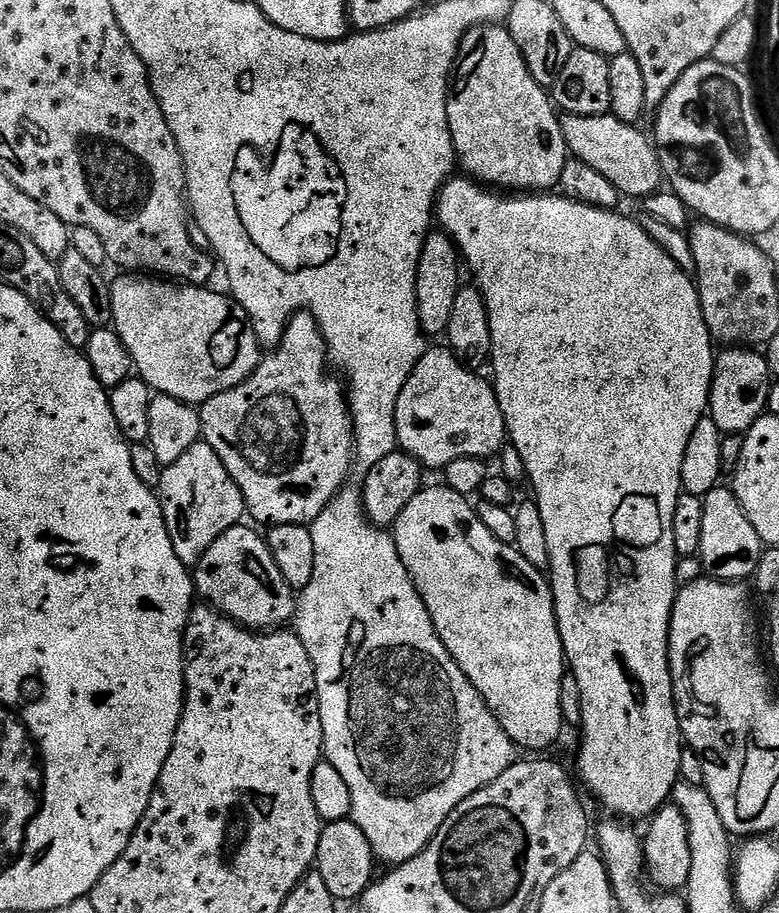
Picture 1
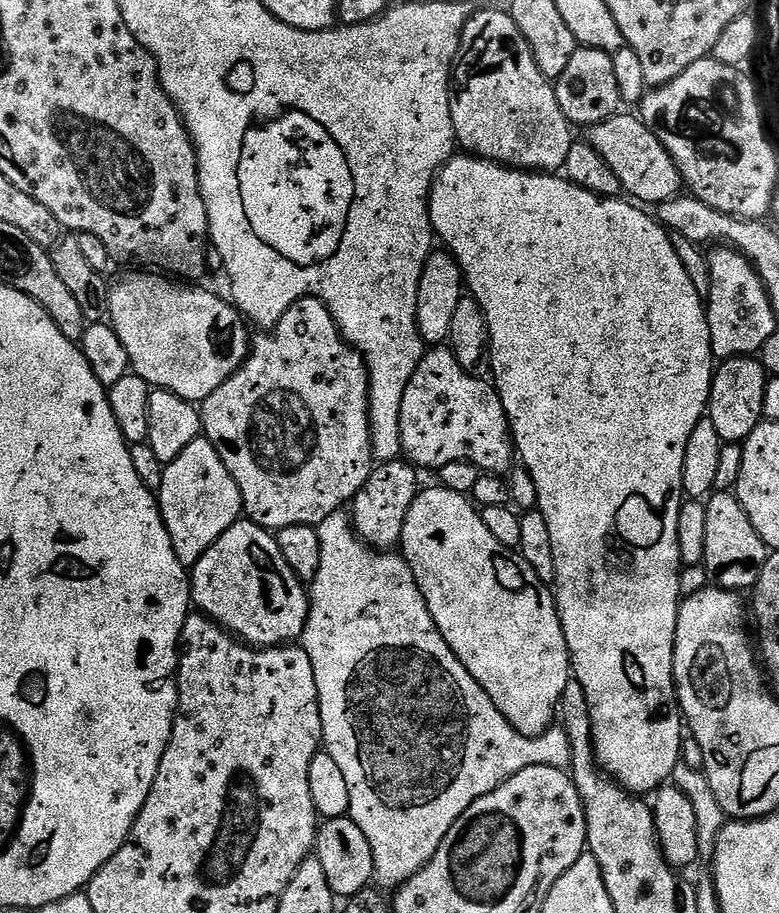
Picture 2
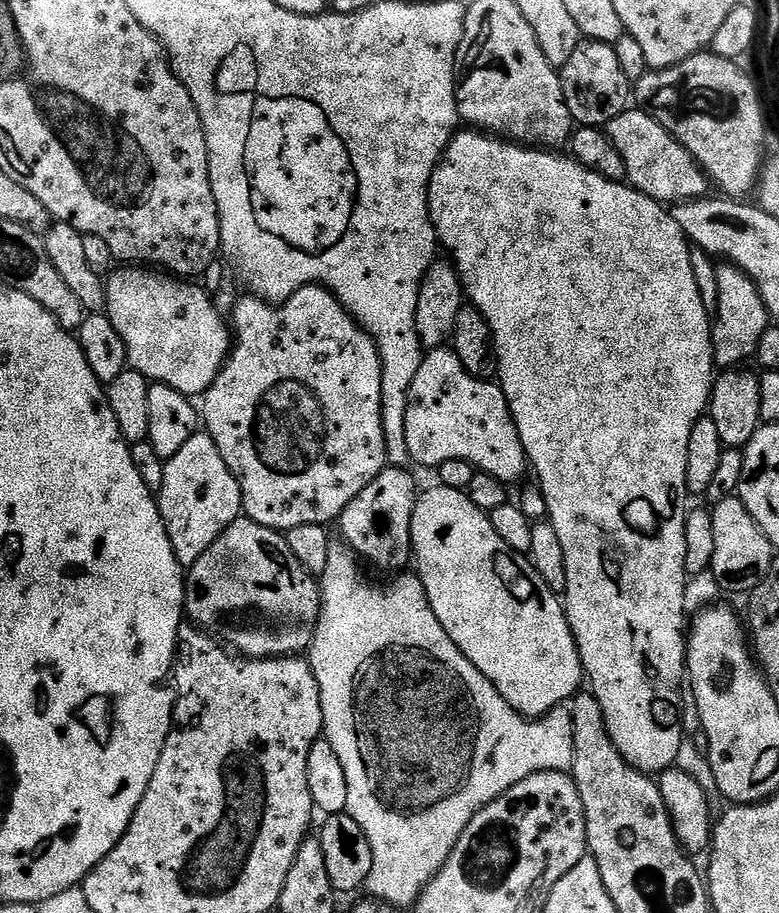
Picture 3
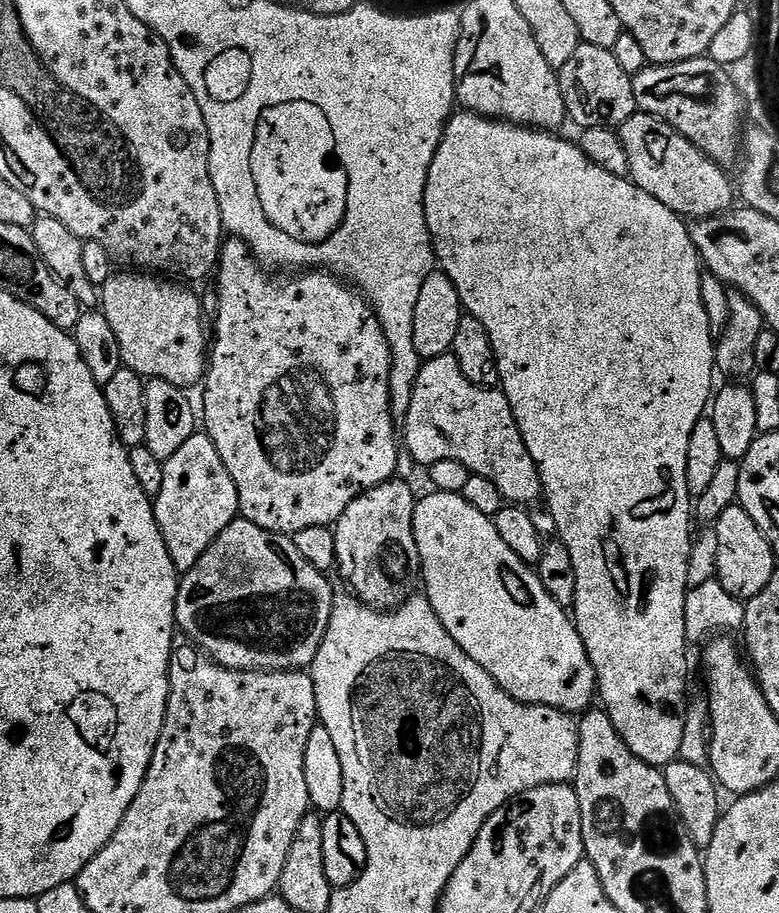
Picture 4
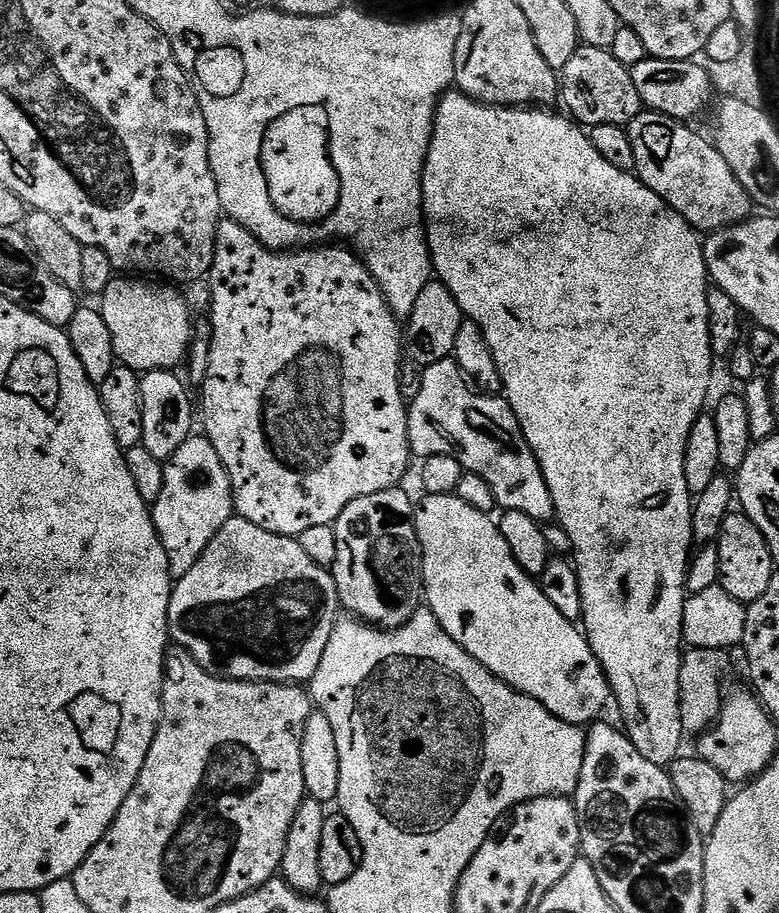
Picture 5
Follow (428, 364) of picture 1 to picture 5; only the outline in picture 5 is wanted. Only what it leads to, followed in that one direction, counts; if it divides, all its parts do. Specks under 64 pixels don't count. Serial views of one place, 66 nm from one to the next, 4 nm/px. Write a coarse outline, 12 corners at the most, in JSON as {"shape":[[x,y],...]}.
{"shape":[[452,358],[408,410],[413,457],[458,453],[501,509],[551,521],[542,466],[507,399]]}

